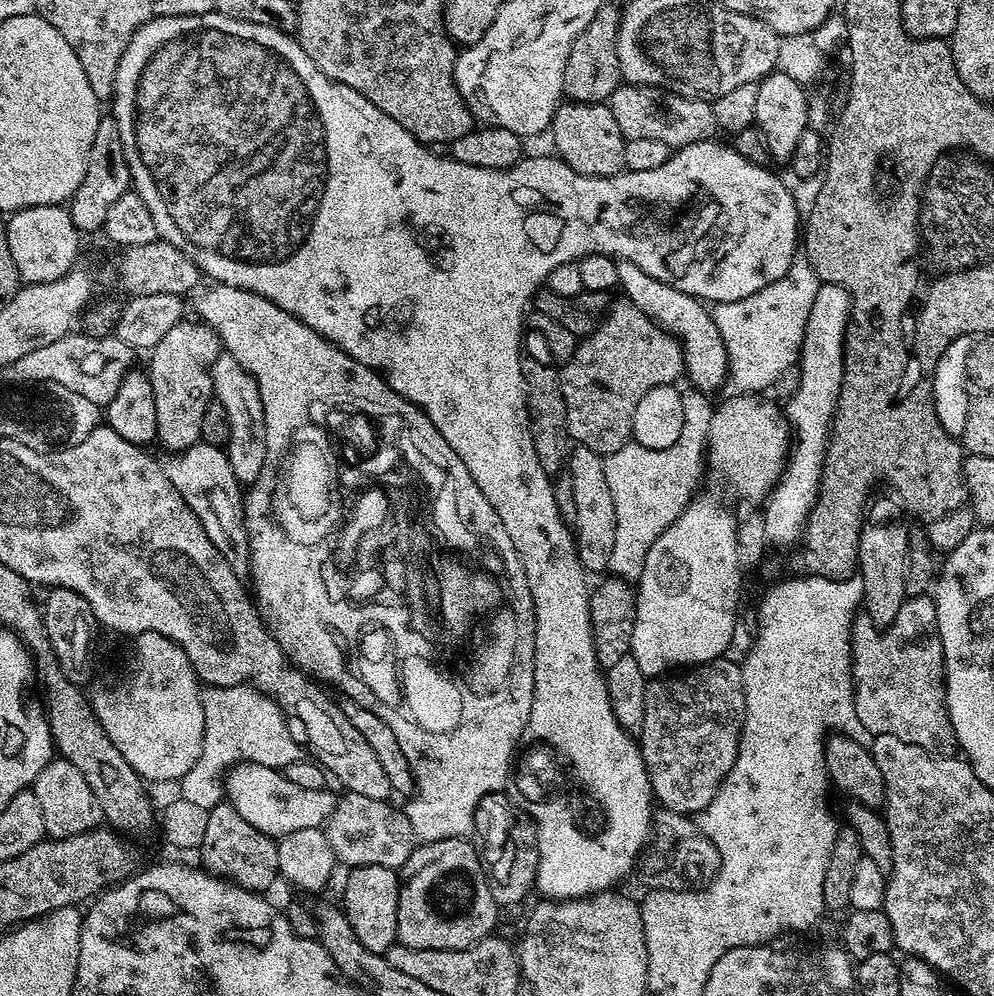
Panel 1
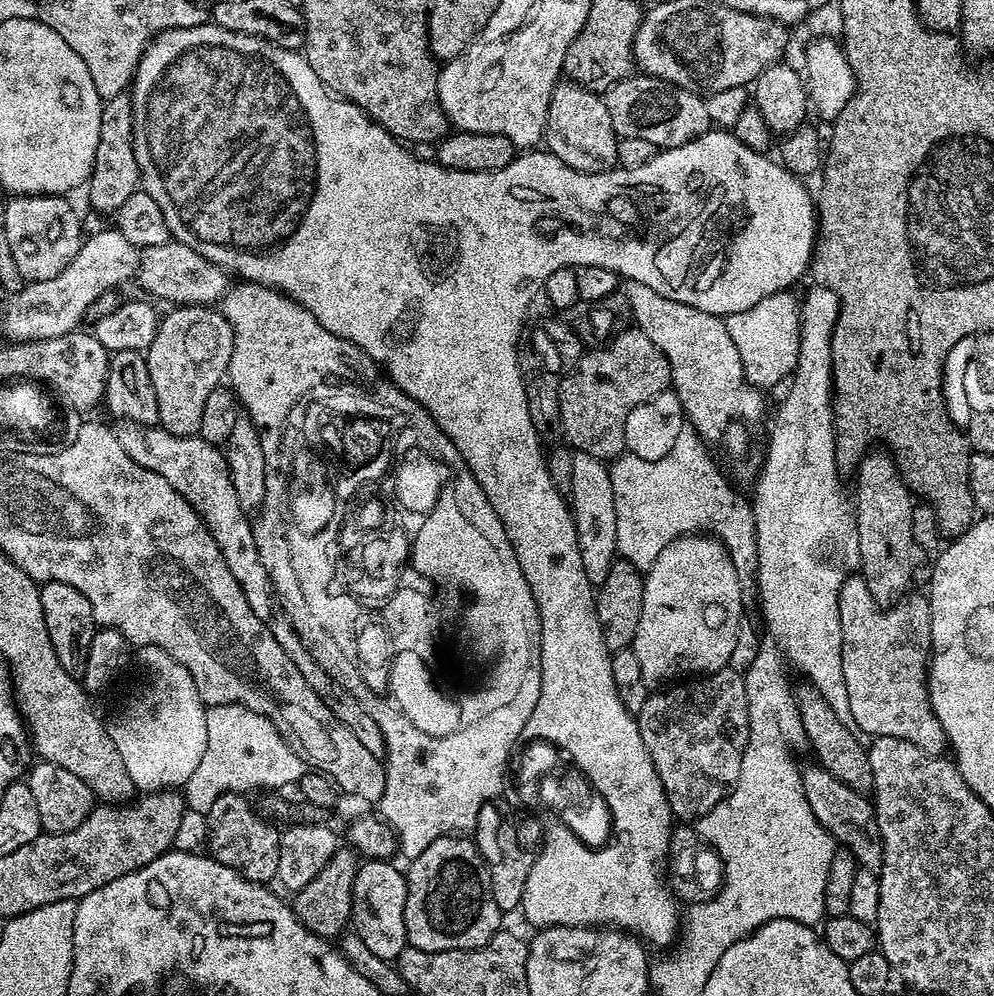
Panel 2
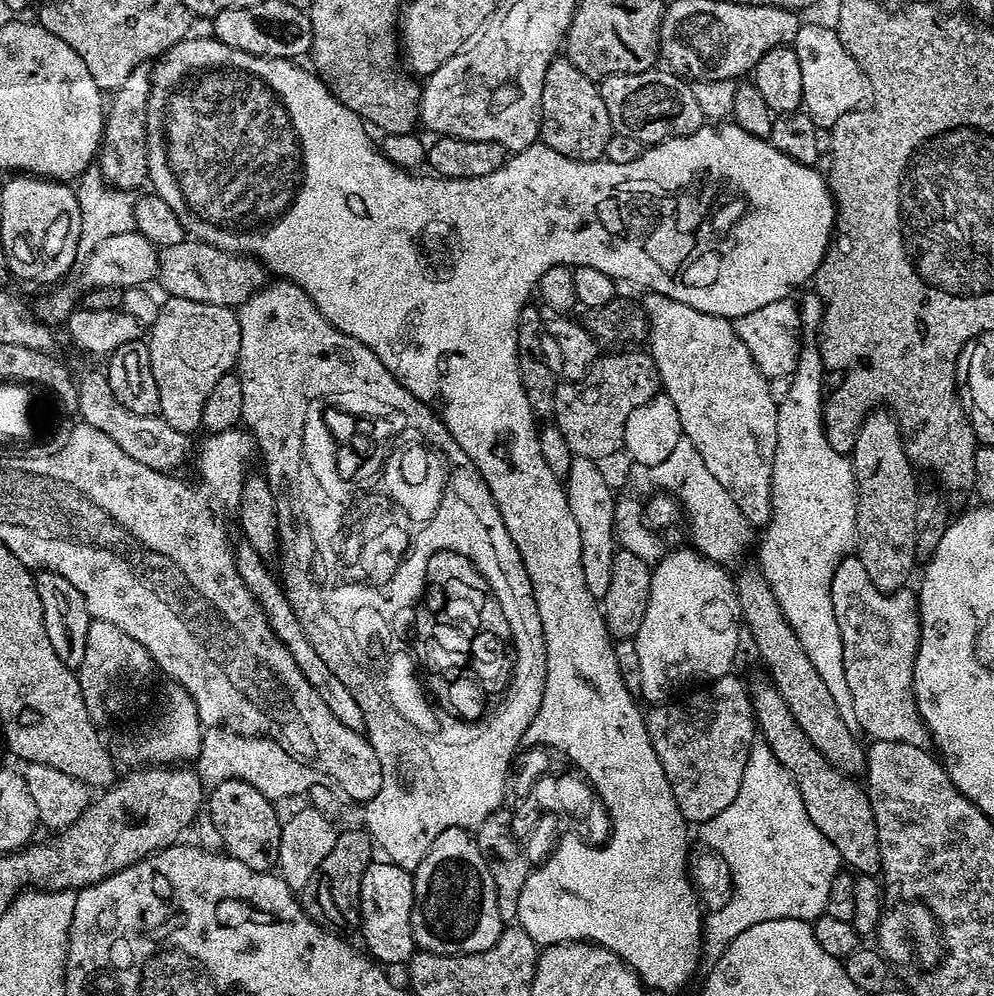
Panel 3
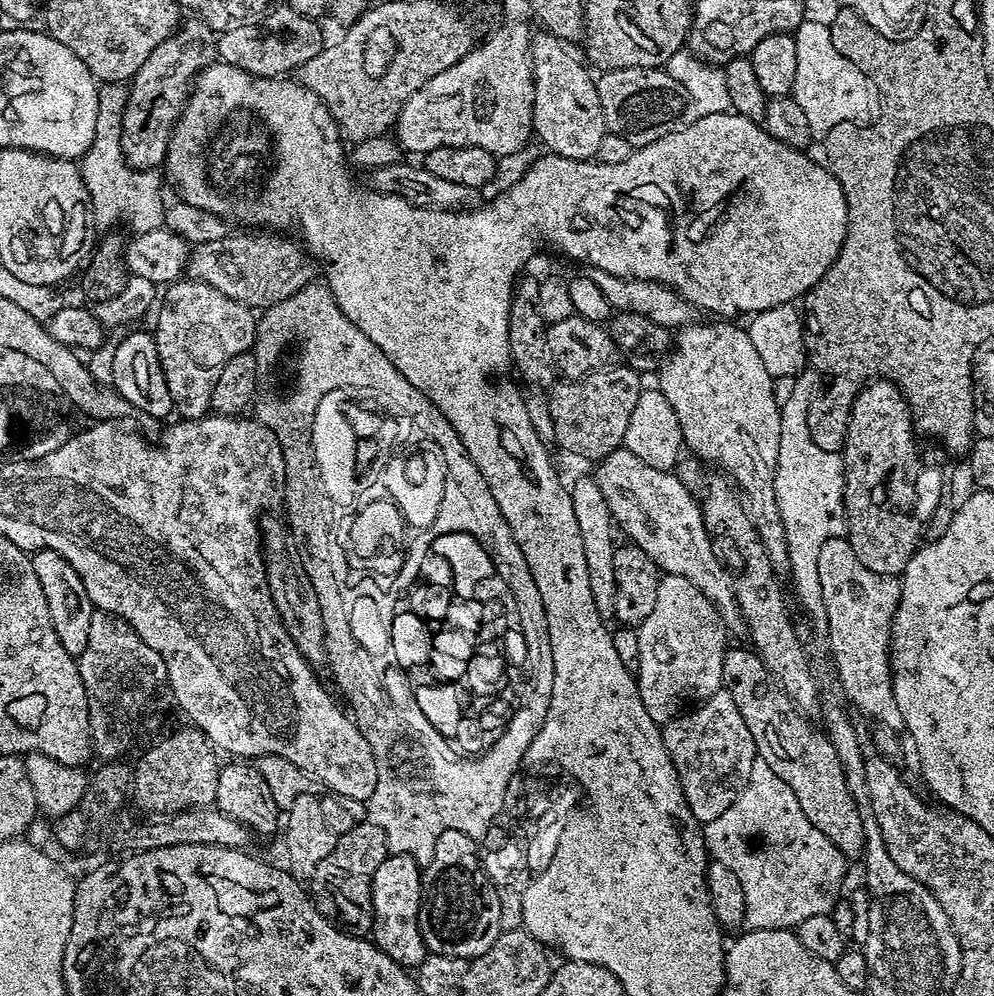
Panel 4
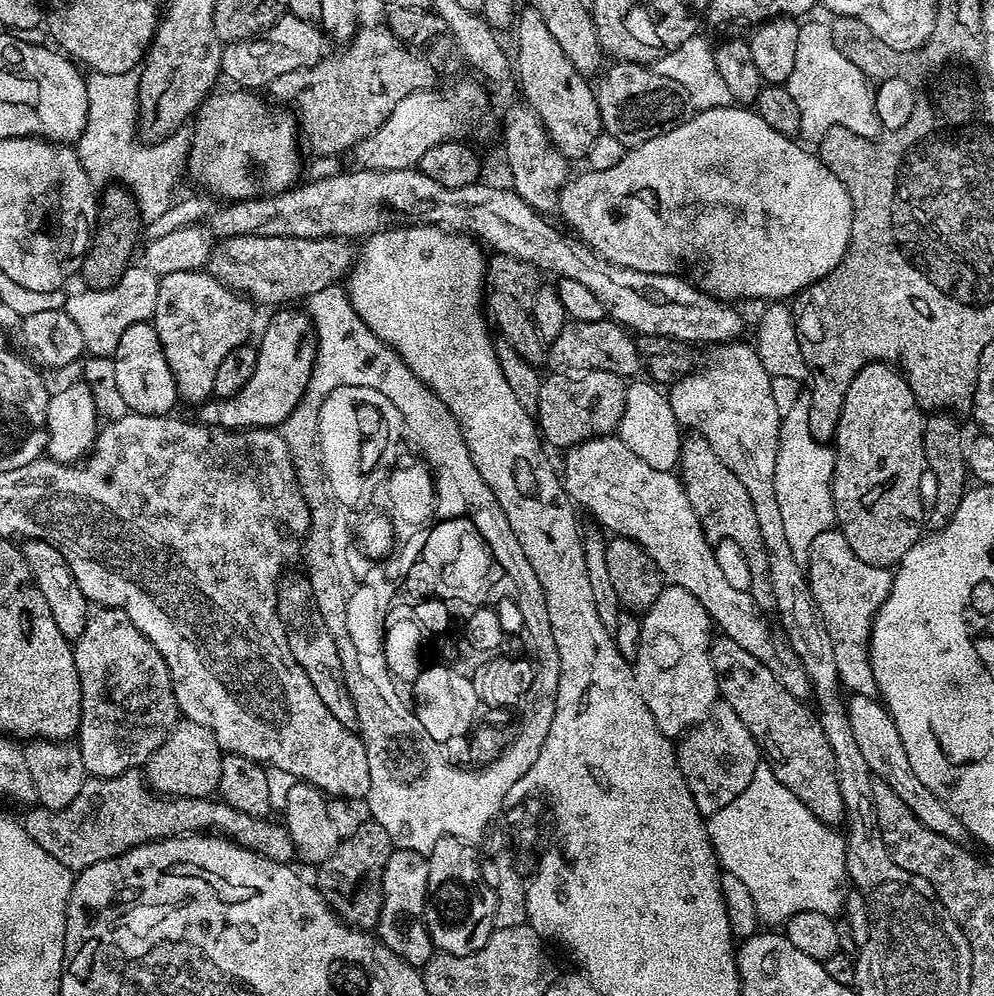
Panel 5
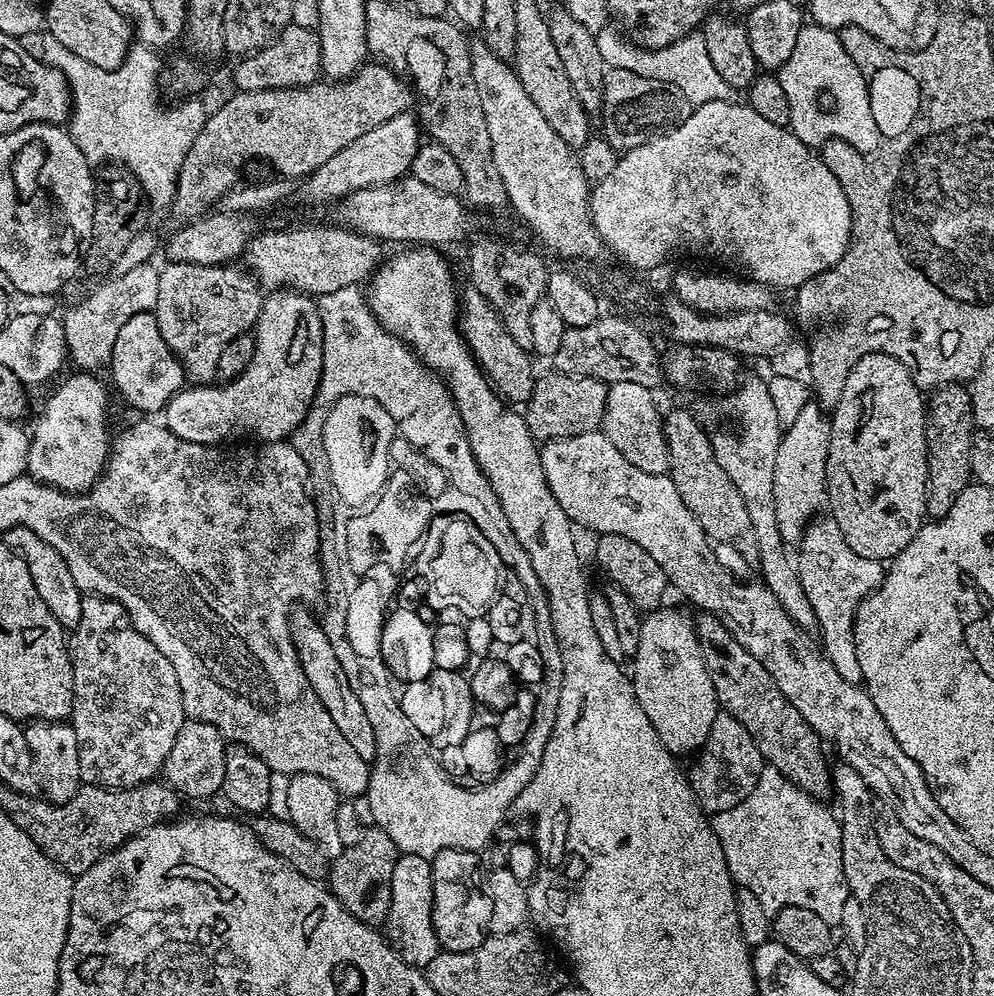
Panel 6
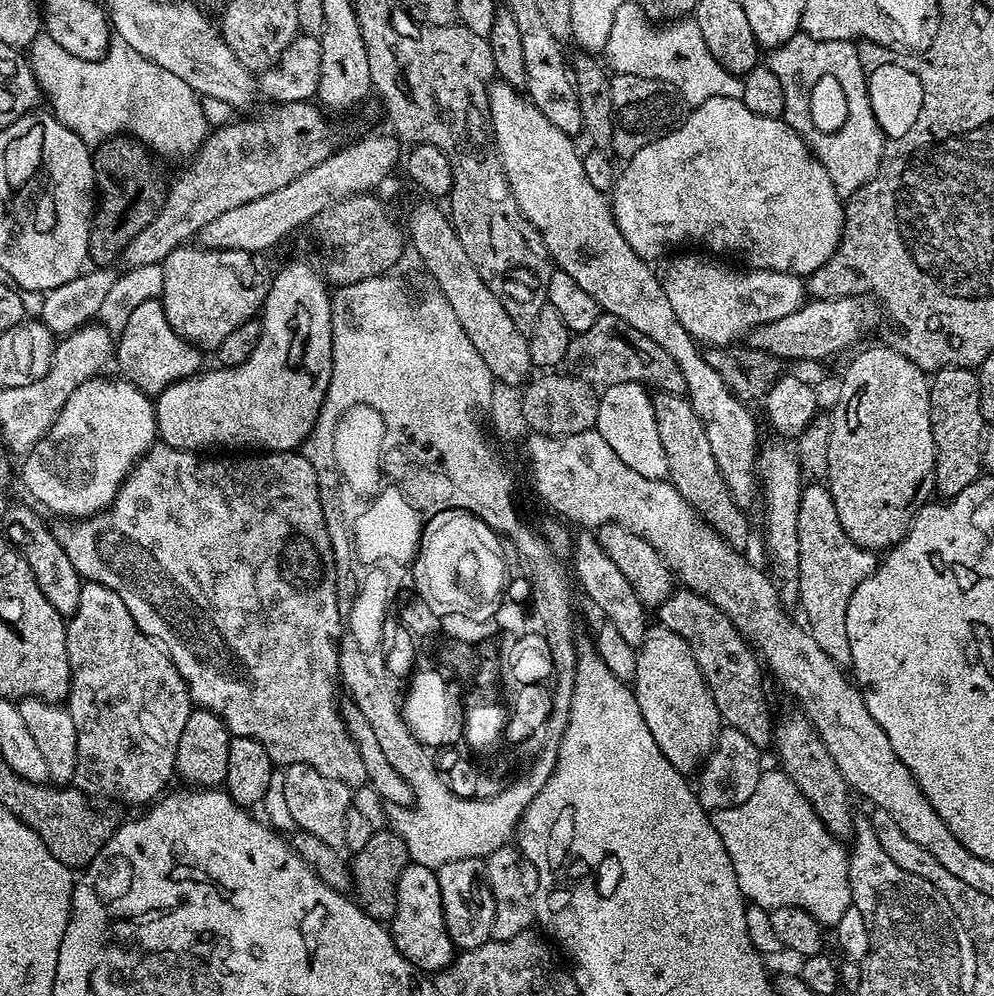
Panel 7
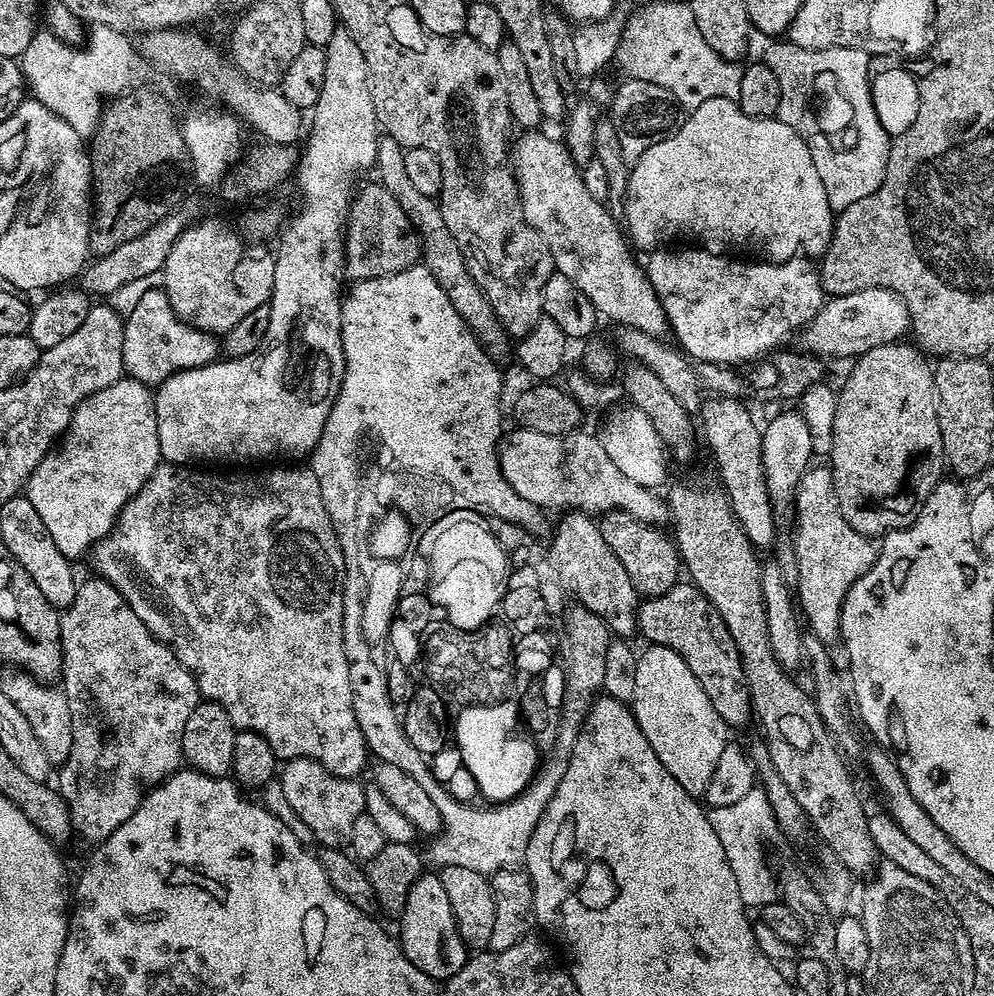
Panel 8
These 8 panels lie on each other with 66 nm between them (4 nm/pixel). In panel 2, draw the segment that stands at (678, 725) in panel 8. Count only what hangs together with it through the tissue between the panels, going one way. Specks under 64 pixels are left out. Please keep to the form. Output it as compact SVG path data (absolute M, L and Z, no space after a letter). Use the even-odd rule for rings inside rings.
M689 534L670 542L670 546L654 558L654 566L650 566L644 576L642 618L638 618L638 634L634 634L632 639L631 649L637 655L646 684L660 686L677 678L729 667L733 663L736 643L740 640L740 615L744 612L744 600L746 594L740 588L738 574L730 562L728 551L719 540L708 534Z

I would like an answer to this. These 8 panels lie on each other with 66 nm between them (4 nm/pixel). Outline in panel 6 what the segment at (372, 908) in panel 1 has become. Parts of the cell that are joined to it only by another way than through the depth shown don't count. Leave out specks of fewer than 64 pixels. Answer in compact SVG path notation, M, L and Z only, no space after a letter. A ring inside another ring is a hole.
M409 852L400 854L390 880L390 910L382 925L382 932L390 947L396 951L396 956L411 968L427 969L429 962L442 951L434 930L433 902L431 859Z

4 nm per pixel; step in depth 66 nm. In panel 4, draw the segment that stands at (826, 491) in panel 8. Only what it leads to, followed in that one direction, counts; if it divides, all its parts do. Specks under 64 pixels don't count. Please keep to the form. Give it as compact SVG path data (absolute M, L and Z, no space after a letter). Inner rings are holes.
M835 536L820 548L818 580L822 582L828 644L832 647L832 660L836 663L834 672L843 695L850 704L852 699L853 709L856 707L870 719L885 724L888 727L885 729L903 729L904 718L894 698L891 653L892 617L900 605L901 577L883 576L874 574L874 570L866 570L866 566L862 566L853 554L848 539Z

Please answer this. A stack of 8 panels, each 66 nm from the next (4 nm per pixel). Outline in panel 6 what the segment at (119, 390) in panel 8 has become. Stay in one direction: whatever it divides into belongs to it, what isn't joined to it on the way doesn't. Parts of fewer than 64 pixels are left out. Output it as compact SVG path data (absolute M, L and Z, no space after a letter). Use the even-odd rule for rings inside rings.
M73 371L73 376L68 376L56 388L56 393L49 398L44 404L44 413L40 416L40 421L36 424L36 429L31 429L32 446L28 455L27 475L33 480L39 480L41 484L51 484L54 488L61 488L64 492L82 492L92 487L100 475L104 472L104 465L108 463L108 453L110 451L110 435L108 436L108 392L104 389L104 384L99 380L99 375L93 374L91 371Z

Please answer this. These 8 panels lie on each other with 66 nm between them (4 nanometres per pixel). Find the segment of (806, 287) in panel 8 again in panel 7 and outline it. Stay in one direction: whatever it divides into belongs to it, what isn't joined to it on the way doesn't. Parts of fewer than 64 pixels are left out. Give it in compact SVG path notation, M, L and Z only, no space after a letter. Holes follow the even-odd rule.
M680 256L677 260L672 260L668 264L668 269L662 272L662 283L666 290L666 298L670 298L670 306L674 310L674 314L678 314L678 322L682 322L682 326L692 335L692 339L704 346L732 346L740 340L747 337L758 326L762 326L766 322L774 322L778 318L786 318L788 314L794 314L800 308L800 305L806 300L806 284L801 277L793 276L791 272L762 272L759 270L743 270L739 272L736 268L727 268L724 264L711 264L708 260L699 260L696 256Z

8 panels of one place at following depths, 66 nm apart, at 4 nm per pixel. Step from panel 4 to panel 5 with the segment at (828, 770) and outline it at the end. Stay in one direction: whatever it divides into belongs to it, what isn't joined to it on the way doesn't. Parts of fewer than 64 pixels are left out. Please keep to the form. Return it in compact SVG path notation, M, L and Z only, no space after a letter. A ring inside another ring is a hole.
M717 635L712 642L711 654L712 665L716 671L716 686L723 703L728 704L730 710L734 710L734 714L738 714L738 718L742 718L742 723L755 738L763 759L768 767L774 770L778 782L782 782L782 786L789 788L794 794L794 798L798 798L802 802L802 806L806 806L806 810L810 810L810 814L814 814L814 818L818 818L823 824L843 825L846 813L842 790L838 788L834 750L830 750L830 742L822 730L819 715L811 707L808 709L809 705L805 701L794 698L794 694L790 694L790 690L786 690L786 686L782 686L782 682L778 682L778 678L774 678L774 674L765 664L758 662L758 658L754 658L754 654L742 650L742 646L738 646L738 642L734 642L729 636Z

